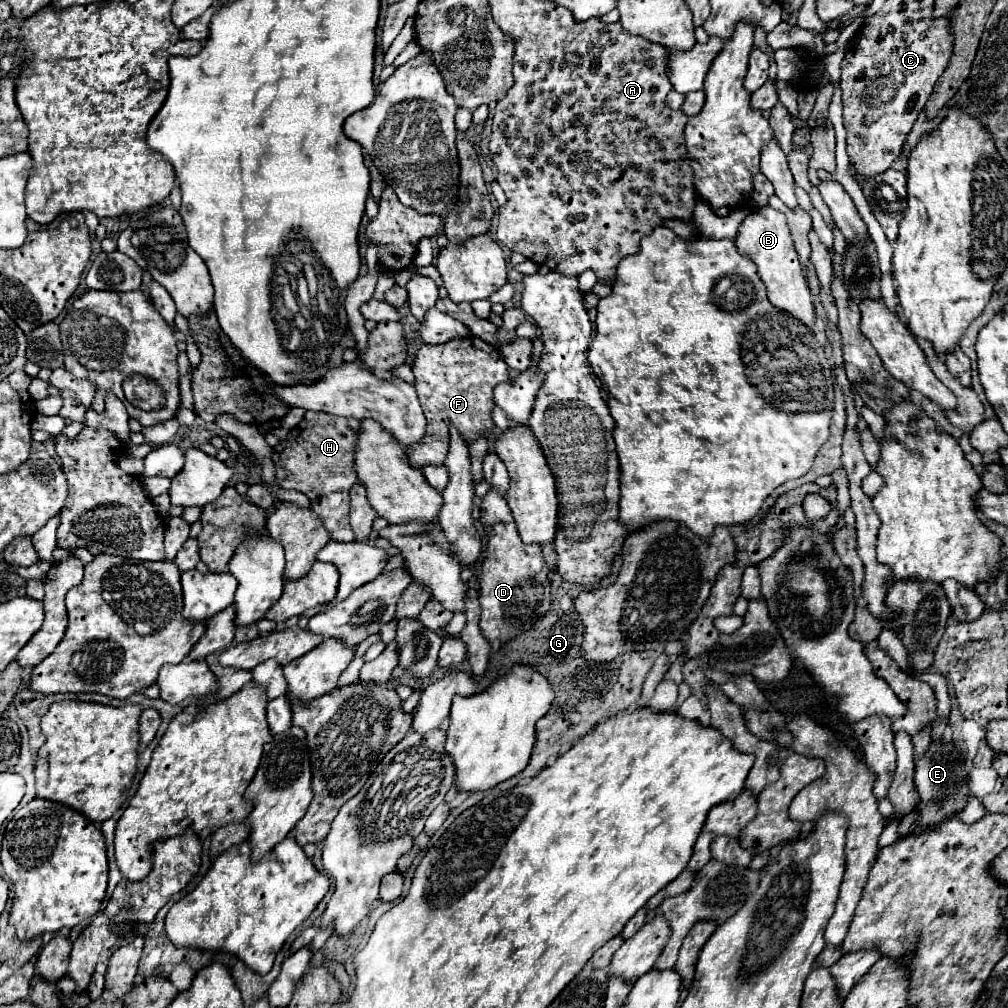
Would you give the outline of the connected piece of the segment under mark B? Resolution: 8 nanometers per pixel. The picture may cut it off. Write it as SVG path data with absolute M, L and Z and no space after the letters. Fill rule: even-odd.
M765 206L757 214L747 216L739 226L739 236L735 244L739 248L739 254L749 256L757 264L757 274L767 288L769 302L775 308L787 312L789 316L801 320L801 324L807 326L809 330L815 330L815 308L813 308L811 292L809 292L809 286L805 282L801 264L797 258L785 214Z

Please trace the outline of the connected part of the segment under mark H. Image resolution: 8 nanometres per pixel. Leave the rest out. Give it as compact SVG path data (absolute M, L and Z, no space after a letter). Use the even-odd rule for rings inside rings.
M307 412L303 420L273 448L273 464L277 480L287 490L299 490L311 498L311 506L335 542L355 542L349 526L349 490L357 484L355 448L361 420L341 418L325 412ZM341 494L341 502L331 506L329 496Z

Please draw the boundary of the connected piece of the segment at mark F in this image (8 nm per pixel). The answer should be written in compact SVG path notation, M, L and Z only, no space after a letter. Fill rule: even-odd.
M477 336L459 338L453 342L423 346L417 352L413 372L417 378L415 390L423 406L425 418L429 420L429 434L421 446L405 450L413 468L423 470L425 466L441 466L449 452L449 426L455 426L461 438L471 446L479 438L495 438L493 412L493 388L503 382L511 382L509 366L503 360L499 348L479 340Z

